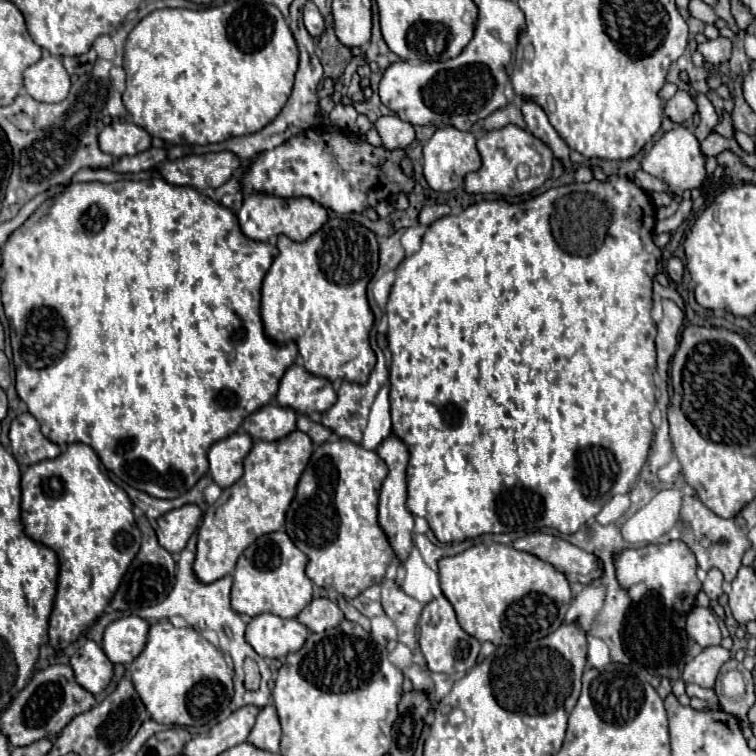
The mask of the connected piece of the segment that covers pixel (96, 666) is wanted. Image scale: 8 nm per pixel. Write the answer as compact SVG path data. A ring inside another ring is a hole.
M86 640L70 656L70 664L74 668L78 684L92 694L102 692L114 676L114 664L94 640Z

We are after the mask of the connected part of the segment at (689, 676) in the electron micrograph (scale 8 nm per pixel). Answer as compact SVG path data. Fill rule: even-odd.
M722 646L704 648L696 658L692 658L684 668L684 682L698 684L702 688L714 688L720 666L730 658L730 652Z

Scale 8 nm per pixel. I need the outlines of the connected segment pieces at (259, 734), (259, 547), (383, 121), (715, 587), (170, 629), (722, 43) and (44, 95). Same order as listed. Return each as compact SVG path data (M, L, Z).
M270 704L270 706L262 708L262 712L258 714L256 724L248 736L248 742L260 750L278 752L280 736L282 736L282 730L280 730L278 714L276 714L276 708Z
M284 530L260 536L238 558L230 592L232 608L248 616L270 612L280 618L296 618L312 600L312 582L304 572L306 564L308 556L292 544Z
M380 116L374 122L374 128L378 130L380 138L382 138L382 146L386 150L398 150L398 148L406 148L414 142L414 128L412 124L400 120L398 116Z
M712 568L712 570L708 572L708 576L706 576L706 580L702 582L702 590L708 594L708 598L716 600L716 598L722 594L722 582L724 582L722 572L716 570L716 568Z
M158 620L150 626L146 648L128 670L152 720L166 726L202 728L228 708L234 694L232 670L224 654L192 626L174 628L168 620Z
M716 38L712 42L704 42L702 46L698 44L698 50L702 52L704 60L712 66L718 66L718 64L724 64L730 60L730 54L732 54L732 42L728 38Z
M42 58L24 70L24 88L38 102L60 102L70 92L70 76L62 66L62 58Z

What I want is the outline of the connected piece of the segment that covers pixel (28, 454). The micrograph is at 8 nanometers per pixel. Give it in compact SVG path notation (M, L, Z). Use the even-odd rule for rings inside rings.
M18 414L10 426L12 454L22 466L36 464L46 458L56 458L60 448L40 432L40 424L32 414Z

